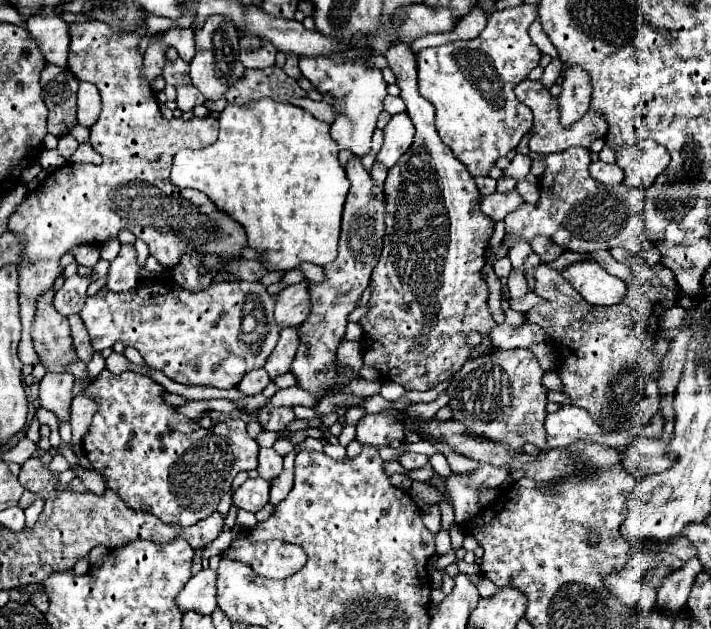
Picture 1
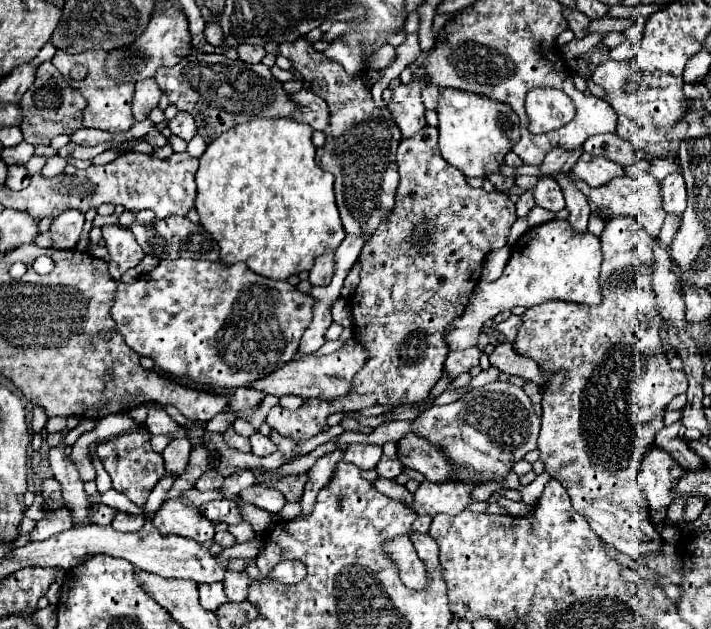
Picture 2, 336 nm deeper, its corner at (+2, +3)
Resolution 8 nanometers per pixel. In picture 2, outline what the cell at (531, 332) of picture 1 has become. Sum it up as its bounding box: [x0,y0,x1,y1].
[445,345,481,379]

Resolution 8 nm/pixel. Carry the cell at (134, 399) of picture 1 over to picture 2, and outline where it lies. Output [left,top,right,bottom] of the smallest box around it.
[153,495,215,543]

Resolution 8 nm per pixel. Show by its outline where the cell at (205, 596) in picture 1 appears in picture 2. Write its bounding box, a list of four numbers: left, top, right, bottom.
[223,573,249,601]

